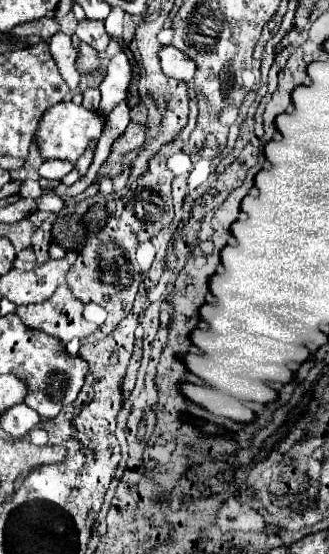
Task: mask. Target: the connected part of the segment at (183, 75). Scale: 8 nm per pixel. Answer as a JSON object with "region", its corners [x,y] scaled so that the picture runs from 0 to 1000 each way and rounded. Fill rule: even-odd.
{"region":[[[505,81],[486,88],[486,121],[498,135],[547,146],[578,146],[590,139],[590,110],[547,96],[541,88]]]}

